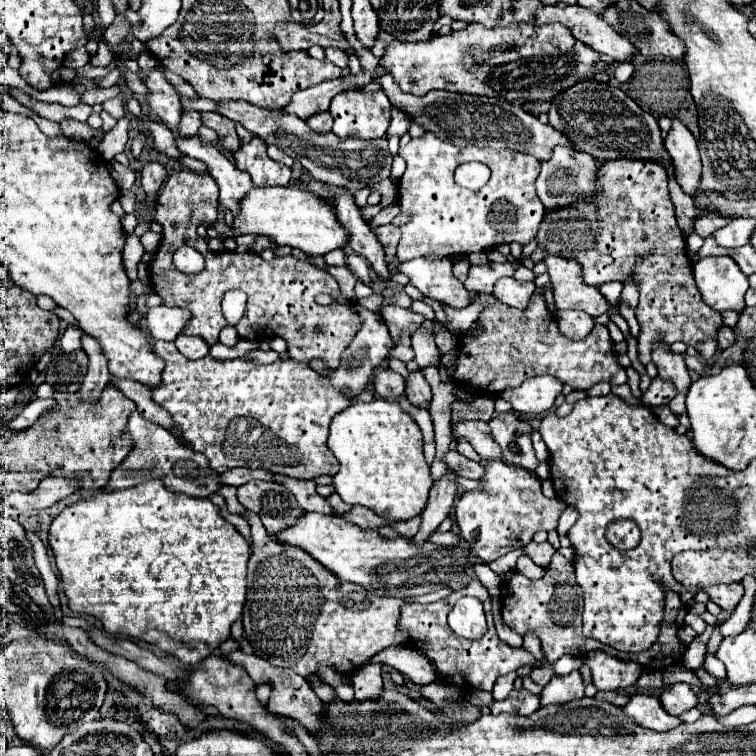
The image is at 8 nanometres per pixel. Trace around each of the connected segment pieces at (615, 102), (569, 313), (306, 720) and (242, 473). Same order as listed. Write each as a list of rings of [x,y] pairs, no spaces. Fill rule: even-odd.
[[[584,80],[584,82],[578,82],[578,84],[574,84],[574,86],[572,86],[572,96],[564,96],[564,94],[558,94],[558,96],[556,96],[554,100],[552,100],[552,104],[550,104],[550,110],[548,110],[548,122],[550,122],[550,124],[552,124],[552,126],[554,126],[556,130],[558,130],[558,132],[564,132],[564,134],[568,136],[568,140],[570,140],[570,142],[574,144],[574,148],[578,148],[580,152],[586,152],[586,154],[590,154],[590,156],[592,156],[594,160],[600,160],[600,162],[606,162],[606,160],[620,160],[620,158],[632,158],[632,160],[650,160],[650,162],[658,162],[658,158],[662,158],[662,166],[664,166],[664,168],[670,168],[670,170],[672,170],[672,178],[674,178],[674,166],[672,166],[672,158],[668,156],[668,150],[664,148],[664,138],[662,138],[662,130],[660,130],[660,126],[658,126],[658,120],[656,120],[656,116],[654,116],[654,114],[650,114],[650,112],[646,112],[646,110],[642,110],[642,108],[640,108],[640,106],[638,106],[638,104],[636,104],[636,102],[634,102],[634,100],[632,100],[630,96],[626,96],[626,94],[624,94],[624,92],[622,92],[620,88],[612,86],[610,82],[606,84],[606,82],[594,82],[594,80]],[[580,126],[586,126],[586,130],[590,130],[590,128],[592,128],[592,130],[598,130],[598,132],[596,132],[596,134],[584,134],[584,132],[580,130]]]
[[[558,310],[556,314],[558,318],[558,326],[560,332],[570,338],[570,340],[582,340],[584,336],[588,336],[588,332],[592,332],[594,328],[594,318],[584,314],[584,312],[576,312],[576,310]]]
[[[234,650],[232,654],[228,654],[228,660],[234,662],[234,664],[240,664],[246,668],[246,672],[250,674],[250,678],[256,682],[256,684],[262,684],[262,682],[268,682],[272,686],[272,694],[270,694],[270,702],[268,702],[268,710],[272,714],[278,714],[278,716],[288,716],[288,718],[296,718],[308,732],[316,732],[320,728],[320,714],[324,710],[324,704],[322,700],[314,694],[314,690],[310,688],[308,680],[298,676],[294,670],[290,668],[276,668],[272,666],[270,662],[254,656],[254,654],[246,654],[242,650]]]
[[[234,468],[232,472],[220,474],[220,482],[222,484],[230,484],[230,486],[242,486],[254,478],[260,480],[272,480],[272,474],[268,474],[268,470],[246,470],[246,468]]]

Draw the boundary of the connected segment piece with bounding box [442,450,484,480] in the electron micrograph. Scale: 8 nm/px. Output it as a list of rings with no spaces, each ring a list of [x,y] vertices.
[[[448,450],[448,452],[444,454],[444,458],[442,458],[442,460],[444,460],[446,468],[448,468],[448,470],[452,470],[452,472],[456,472],[458,476],[466,476],[466,478],[478,480],[478,478],[482,476],[482,472],[484,472],[482,464],[472,462],[472,460],[468,460],[468,458],[460,456],[460,454],[458,454],[458,452],[454,452],[454,450]]]

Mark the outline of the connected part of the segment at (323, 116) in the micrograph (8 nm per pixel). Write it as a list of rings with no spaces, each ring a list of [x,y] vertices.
[[[320,112],[316,116],[310,116],[306,122],[316,132],[332,132],[332,116],[330,116],[330,112]]]

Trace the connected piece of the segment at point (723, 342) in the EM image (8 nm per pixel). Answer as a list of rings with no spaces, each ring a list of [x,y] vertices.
[[[722,326],[722,328],[718,330],[716,338],[718,338],[718,346],[720,346],[720,350],[724,350],[724,348],[728,348],[728,346],[734,342],[734,332],[732,332],[732,328]]]

